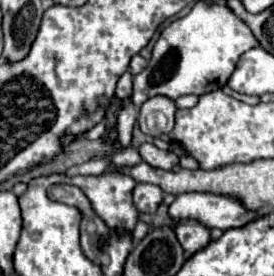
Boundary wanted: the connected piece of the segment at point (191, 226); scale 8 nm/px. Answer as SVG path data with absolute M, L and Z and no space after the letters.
M181 221L175 227L177 239L181 241L181 247L185 249L185 257L189 259L191 255L195 255L199 249L209 245L209 229L203 227L197 221Z

